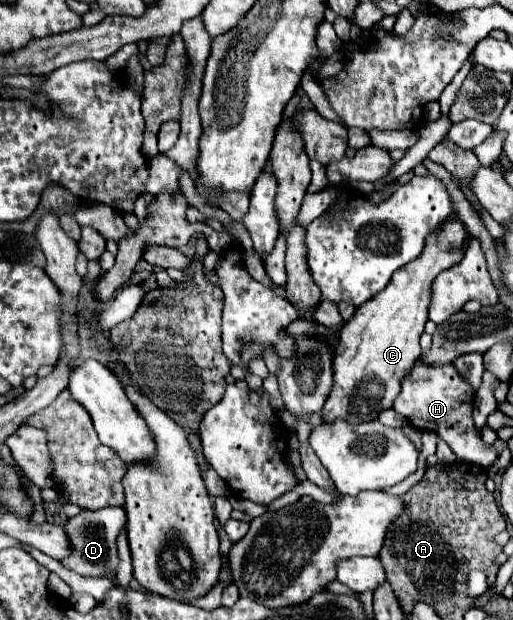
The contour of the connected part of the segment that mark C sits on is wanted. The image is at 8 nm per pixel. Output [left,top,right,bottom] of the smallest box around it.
[321,219,467,425]

